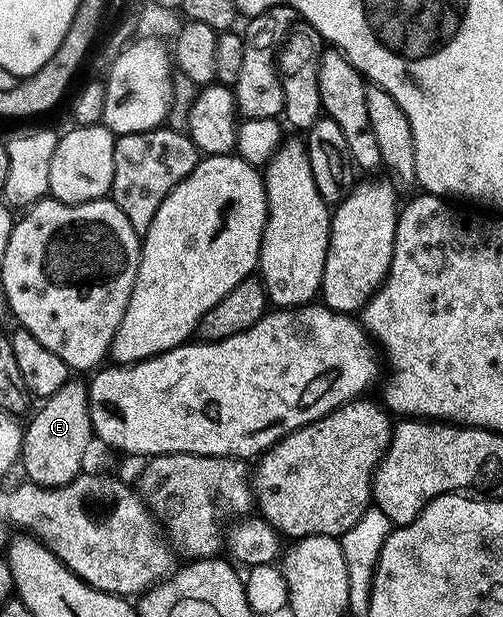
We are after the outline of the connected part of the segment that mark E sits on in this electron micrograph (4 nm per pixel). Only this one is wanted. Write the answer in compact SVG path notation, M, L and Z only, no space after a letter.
M84 379L66 380L55 394L40 401L41 409L24 425L20 467L25 467L28 483L41 488L62 488L77 476L82 475L85 455L89 452L89 443L95 437L89 413L89 386Z

